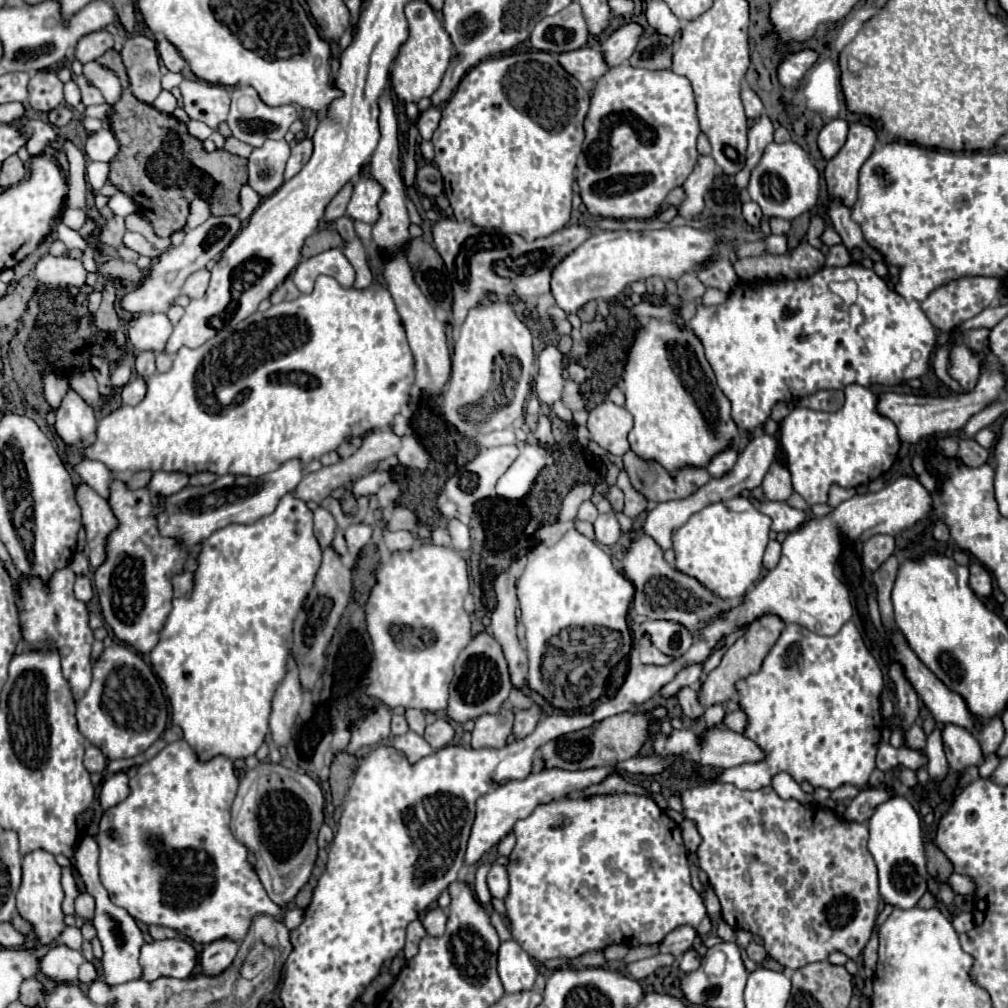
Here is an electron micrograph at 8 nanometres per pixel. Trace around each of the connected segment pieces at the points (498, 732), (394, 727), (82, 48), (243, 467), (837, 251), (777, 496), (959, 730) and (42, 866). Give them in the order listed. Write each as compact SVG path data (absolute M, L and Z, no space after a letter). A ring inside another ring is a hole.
M501 709L495 715L481 715L475 719L475 727L471 731L471 747L501 749L507 743L511 729L513 729L513 713L505 709Z
M393 713L393 717L391 717L391 735L397 737L397 735L403 735L403 733L407 733L407 731L409 731L409 725L407 725L405 717Z
M101 29L101 31L95 31L95 33L87 33L87 35L83 35L79 39L75 57L81 63L89 63L89 61L99 59L111 47L113 47L113 35L109 31L105 31L105 29Z
M323 275L317 277L313 293L283 301L263 313L257 311L197 349L179 349L167 373L147 379L147 395L139 405L123 405L99 419L97 441L83 453L87 459L101 461L111 473L211 471L261 477L289 459L299 457L309 463L335 451L345 439L389 429L393 417L409 401L413 381L413 353L387 287L371 283L365 289L345 289L333 277ZM203 355L205 377L199 387L197 373L203 373ZM255 377L259 377L259 397L255 397Z
M843 245L829 247L827 259L825 259L825 267L845 267L845 265L851 265L851 263L855 263L855 261L851 259L849 251Z
M775 461L775 463L769 467L769 471L767 471L761 487L763 487L767 499L771 499L771 501L787 501L789 495L793 493L791 475L789 475L787 465Z
M949 723L941 729L941 739L947 761L955 771L965 771L971 765L979 767L983 763L979 741L967 729Z
M37 849L23 857L23 881L21 889L17 893L17 911L23 919L33 923L35 937L39 943L47 945L59 933L63 931L63 913L61 913L61 901L63 901L63 889L61 889L61 867L57 865L55 857L51 853L43 853L43 849Z

